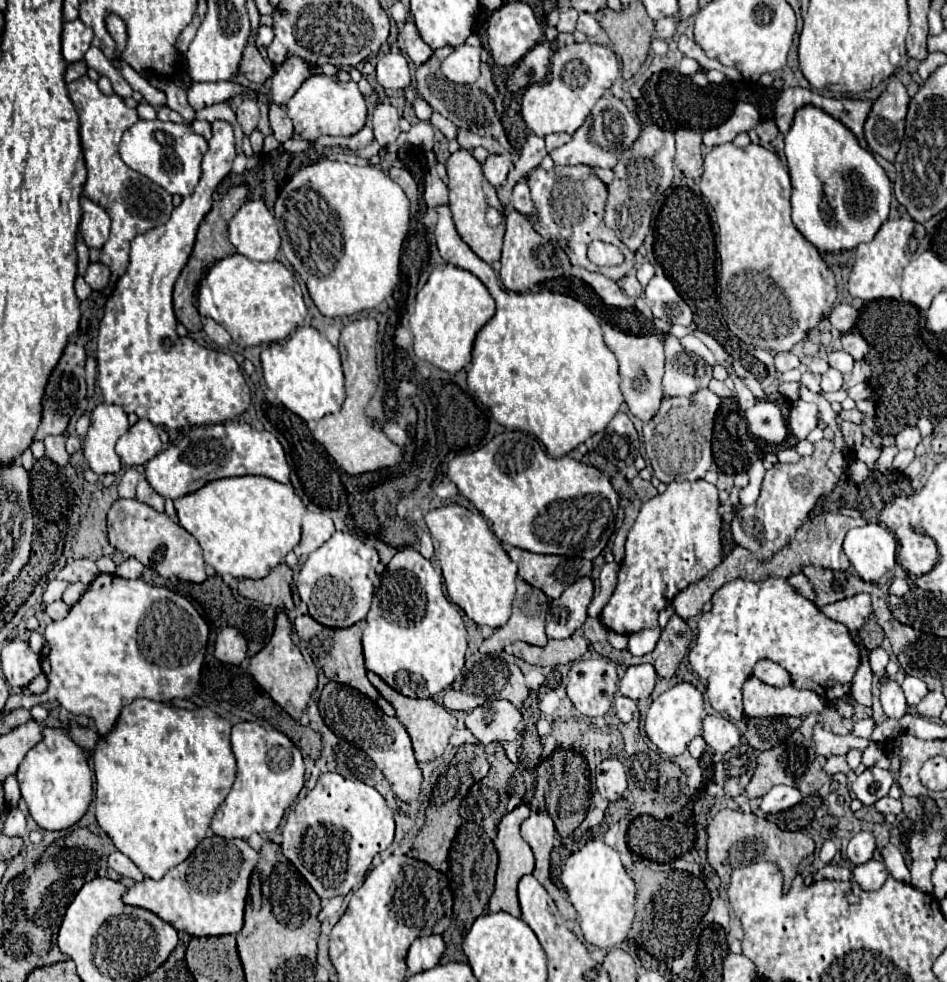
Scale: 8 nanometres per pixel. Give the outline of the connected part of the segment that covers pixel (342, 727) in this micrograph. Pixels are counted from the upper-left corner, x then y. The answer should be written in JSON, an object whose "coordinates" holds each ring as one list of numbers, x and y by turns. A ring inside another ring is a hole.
{"coordinates":[[329,682,323,688,321,698,319,698,319,712,327,728,331,728,337,736,349,740,351,744,359,746,377,764,377,768,389,780,393,792,403,802,417,800,423,776,421,776,421,770,419,770,419,764,411,746,411,738,405,726,397,718,383,714,383,710,359,690,337,684,337,682]]}

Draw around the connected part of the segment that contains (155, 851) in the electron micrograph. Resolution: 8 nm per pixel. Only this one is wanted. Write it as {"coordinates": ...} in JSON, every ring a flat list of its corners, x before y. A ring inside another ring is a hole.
{"coordinates":[[139,698,121,710,117,726,99,738,93,754,95,770,95,814,119,852,133,858,137,868,161,880,171,868,187,860,205,838,217,806,229,794,235,778,235,758,229,746,231,724,209,708,181,710,163,702]]}

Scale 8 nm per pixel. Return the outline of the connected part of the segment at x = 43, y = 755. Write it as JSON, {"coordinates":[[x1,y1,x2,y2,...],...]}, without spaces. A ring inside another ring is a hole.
{"coordinates":[[47,728,43,740,33,746,17,770,21,798,29,814,43,830,67,830,77,824,93,800,93,774,83,750,61,730]]}

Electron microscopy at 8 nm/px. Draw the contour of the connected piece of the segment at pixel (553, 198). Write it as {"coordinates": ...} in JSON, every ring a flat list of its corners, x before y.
{"coordinates":[[555,164,551,170,545,170,545,168,539,166,533,172,529,172,527,184,531,188,531,200,533,200,533,206,537,210,535,218,531,218,533,228,553,244,559,244,559,240,565,240,567,242,565,252,567,252,573,266,583,266,589,272,603,274,605,270,591,264,589,258,587,258,589,242,601,240,601,242,611,242,611,244,619,246,621,252,625,254,625,262,621,266,611,268,611,280,621,280,635,268,635,264,637,264,635,252,629,250,615,236,615,232,609,230,603,222,605,202,607,202,607,186,593,174,591,166,587,166,587,164,579,164,579,166,559,166,559,164]]}

